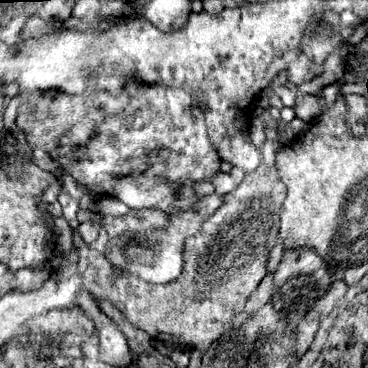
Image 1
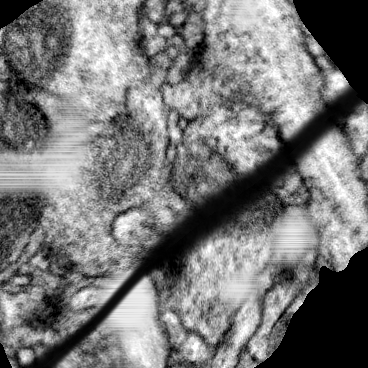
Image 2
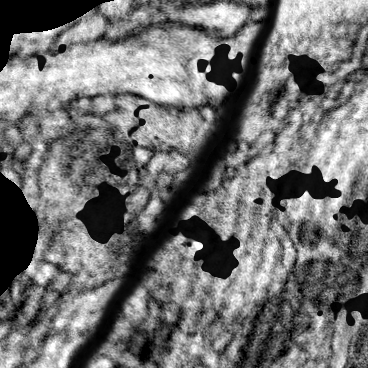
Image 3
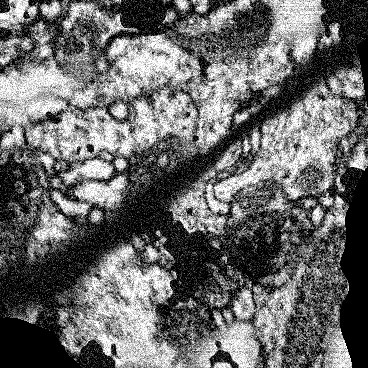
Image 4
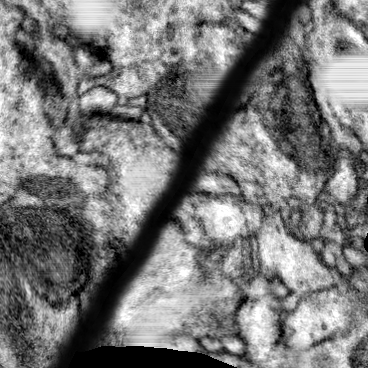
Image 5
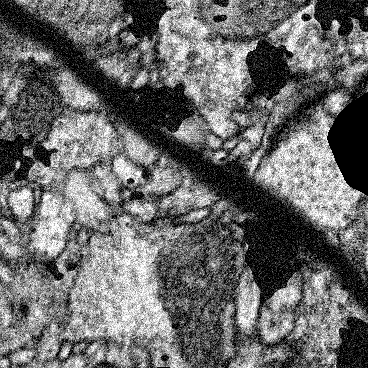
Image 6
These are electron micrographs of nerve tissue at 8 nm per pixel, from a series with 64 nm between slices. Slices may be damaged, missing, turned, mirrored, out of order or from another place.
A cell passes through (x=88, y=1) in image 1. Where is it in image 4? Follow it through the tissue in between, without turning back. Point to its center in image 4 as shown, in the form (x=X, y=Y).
(x=50, y=10)

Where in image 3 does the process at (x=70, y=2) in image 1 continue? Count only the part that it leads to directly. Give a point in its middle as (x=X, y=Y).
(x=85, y=31)

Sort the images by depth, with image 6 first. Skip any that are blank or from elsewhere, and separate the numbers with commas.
6, 5, 4, 3, 2, 1

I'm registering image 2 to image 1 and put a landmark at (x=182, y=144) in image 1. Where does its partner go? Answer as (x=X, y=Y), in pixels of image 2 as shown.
(x=218, y=144)

